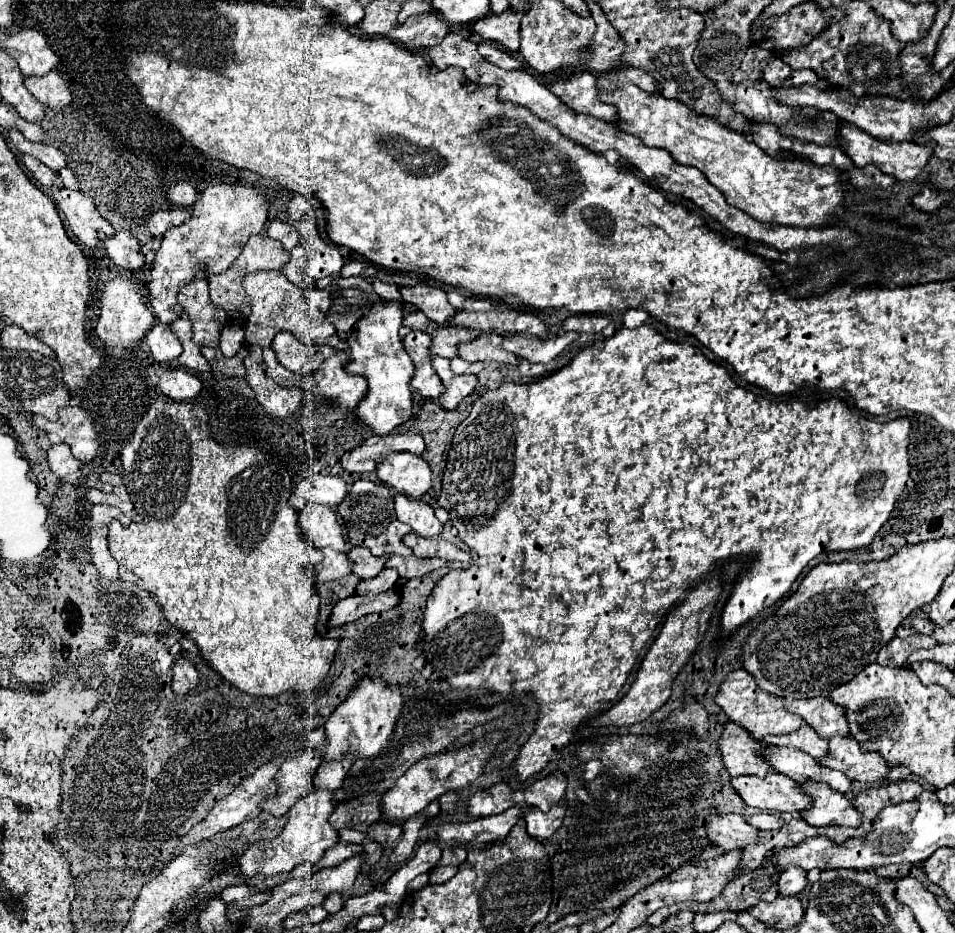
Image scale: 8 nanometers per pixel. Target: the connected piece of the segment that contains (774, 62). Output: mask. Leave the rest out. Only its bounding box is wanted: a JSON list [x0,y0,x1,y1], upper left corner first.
[731,47,821,89]

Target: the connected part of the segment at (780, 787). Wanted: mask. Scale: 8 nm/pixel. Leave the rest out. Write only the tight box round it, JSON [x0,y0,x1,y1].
[731,771,811,817]

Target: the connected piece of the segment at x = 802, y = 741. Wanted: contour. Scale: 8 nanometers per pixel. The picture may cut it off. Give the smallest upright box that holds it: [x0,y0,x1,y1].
[765,725,827,757]

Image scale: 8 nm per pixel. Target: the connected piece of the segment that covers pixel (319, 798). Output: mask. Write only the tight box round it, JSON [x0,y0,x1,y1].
[239,755,355,878]

